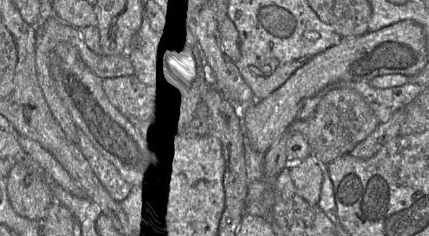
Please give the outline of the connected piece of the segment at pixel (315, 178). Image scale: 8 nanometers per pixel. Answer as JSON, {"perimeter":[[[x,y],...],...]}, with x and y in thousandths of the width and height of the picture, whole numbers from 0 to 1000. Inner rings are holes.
{"perimeter":[[[730,661],[692,686],[676,691],[674,746],[697,826],[725,869],[741,869],[762,703],[748,695]]]}

